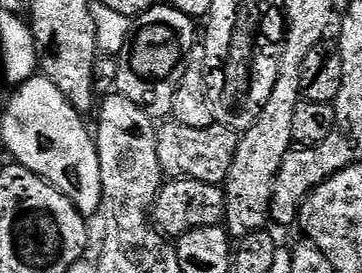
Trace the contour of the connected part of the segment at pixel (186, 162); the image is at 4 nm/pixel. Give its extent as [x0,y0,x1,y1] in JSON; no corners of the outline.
[156,123,240,186]

